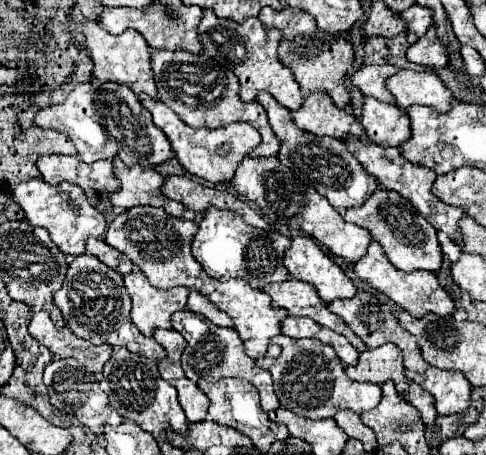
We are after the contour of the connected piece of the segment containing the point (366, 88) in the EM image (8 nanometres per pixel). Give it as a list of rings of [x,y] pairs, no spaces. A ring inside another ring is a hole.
[[[362,65],[350,79],[352,85],[358,87],[364,95],[370,95],[384,103],[394,103],[394,97],[390,97],[390,91],[386,89],[386,79],[394,73],[394,65]]]

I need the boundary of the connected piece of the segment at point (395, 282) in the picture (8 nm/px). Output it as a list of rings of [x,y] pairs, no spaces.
[[[376,241],[370,243],[370,247],[368,247],[368,251],[366,251],[366,255],[364,255],[362,259],[358,259],[356,263],[352,263],[352,271],[356,273],[356,277],[358,277],[362,283],[370,285],[376,293],[384,295],[386,299],[398,303],[400,307],[404,307],[404,309],[406,309],[410,315],[414,315],[414,317],[424,317],[424,315],[430,313],[430,311],[436,313],[436,315],[440,315],[440,317],[448,317],[448,315],[452,315],[454,309],[456,309],[456,307],[454,307],[454,301],[452,301],[450,295],[438,285],[436,275],[434,275],[432,271],[412,271],[412,273],[404,273],[404,271],[396,269],[396,267],[386,259],[382,247],[380,247]]]

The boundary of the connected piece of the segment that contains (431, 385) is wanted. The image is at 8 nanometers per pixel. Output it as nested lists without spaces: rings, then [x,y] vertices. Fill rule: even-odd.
[[[428,367],[424,373],[404,369],[404,375],[424,387],[428,393],[432,393],[436,401],[436,411],[440,415],[462,413],[470,405],[470,383],[458,371]]]

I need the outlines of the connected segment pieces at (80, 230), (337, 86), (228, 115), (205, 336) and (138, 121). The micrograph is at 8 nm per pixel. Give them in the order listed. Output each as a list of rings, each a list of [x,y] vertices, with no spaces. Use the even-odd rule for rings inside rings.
[[[32,177],[24,183],[18,183],[12,189],[12,199],[22,207],[22,211],[26,213],[28,223],[38,225],[38,227],[46,227],[52,241],[66,255],[84,253],[86,239],[88,237],[100,237],[106,231],[106,215],[100,213],[90,203],[90,199],[82,191],[82,187],[78,187],[74,183],[62,181],[62,183],[58,183],[58,187],[54,187],[54,185],[46,183],[44,179]]]
[[[262,7],[262,11],[258,13],[258,19],[266,27],[278,27],[284,33],[278,47],[278,57],[284,65],[292,69],[294,79],[298,81],[302,93],[322,89],[332,97],[332,101],[338,107],[348,105],[350,95],[348,95],[348,89],[344,87],[344,75],[350,63],[354,61],[354,51],[352,51],[352,45],[344,37],[340,35],[326,37],[322,31],[318,33],[314,19],[300,9],[294,11],[292,7],[284,7],[282,11],[274,11],[272,7]]]
[[[150,47],[150,63],[152,63],[152,71],[154,71],[154,79],[156,79],[156,87],[158,87],[158,99],[162,103],[166,103],[186,125],[190,127],[226,127],[230,123],[238,123],[238,121],[246,121],[250,123],[254,129],[258,129],[258,133],[262,135],[262,143],[258,149],[254,149],[250,155],[260,155],[260,157],[268,157],[268,155],[276,155],[280,149],[280,141],[274,135],[268,119],[266,119],[266,111],[260,107],[260,103],[246,103],[238,97],[238,79],[234,77],[234,73],[226,67],[222,67],[220,63],[216,63],[214,59],[206,57],[204,53],[186,53],[182,49],[176,51],[158,51]]]
[[[178,311],[172,315],[172,327],[176,331],[180,331],[186,339],[186,349],[182,353],[182,369],[186,373],[188,379],[192,379],[194,383],[198,379],[206,379],[206,381],[218,381],[222,377],[242,377],[246,381],[250,381],[252,385],[256,385],[258,393],[260,393],[260,401],[262,401],[262,409],[264,411],[272,411],[272,409],[278,409],[280,403],[278,403],[278,397],[274,393],[274,387],[272,387],[272,375],[258,369],[254,359],[250,359],[242,347],[242,339],[238,337],[238,333],[234,329],[226,329],[226,327],[216,327],[212,325],[208,319],[204,319],[202,315],[196,315],[196,313],[190,313],[190,311]],[[186,317],[198,317],[202,319],[202,337],[192,337],[186,329],[184,329],[184,321]]]
[[[76,83],[76,87],[58,105],[44,107],[36,113],[36,125],[42,129],[54,129],[72,139],[78,157],[86,163],[98,159],[120,157],[124,163],[144,163],[154,167],[168,161],[174,153],[166,135],[152,123],[150,113],[140,105],[138,95],[118,83]]]

